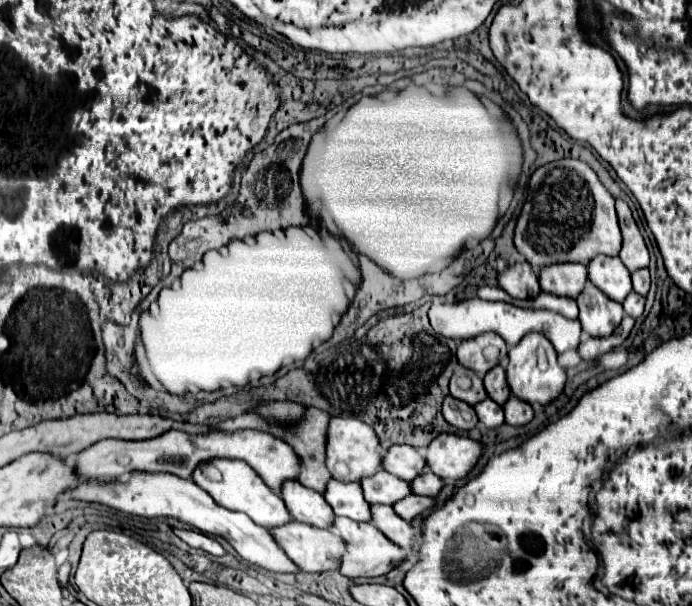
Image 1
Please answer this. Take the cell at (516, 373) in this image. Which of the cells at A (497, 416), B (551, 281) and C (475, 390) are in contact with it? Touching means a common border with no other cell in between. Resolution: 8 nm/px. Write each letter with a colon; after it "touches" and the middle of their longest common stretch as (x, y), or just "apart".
A: apart
B: apart
C: apart

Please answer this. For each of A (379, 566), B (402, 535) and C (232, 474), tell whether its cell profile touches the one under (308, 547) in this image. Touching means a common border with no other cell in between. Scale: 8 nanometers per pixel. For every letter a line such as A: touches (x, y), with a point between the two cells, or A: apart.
A: touches (344, 549)
B: apart
C: touches (282, 525)

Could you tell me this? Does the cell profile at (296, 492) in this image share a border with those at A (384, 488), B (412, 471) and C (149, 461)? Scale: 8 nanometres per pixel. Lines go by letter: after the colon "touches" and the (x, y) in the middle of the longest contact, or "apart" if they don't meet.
A: apart
B: apart
C: touches (286, 481)

